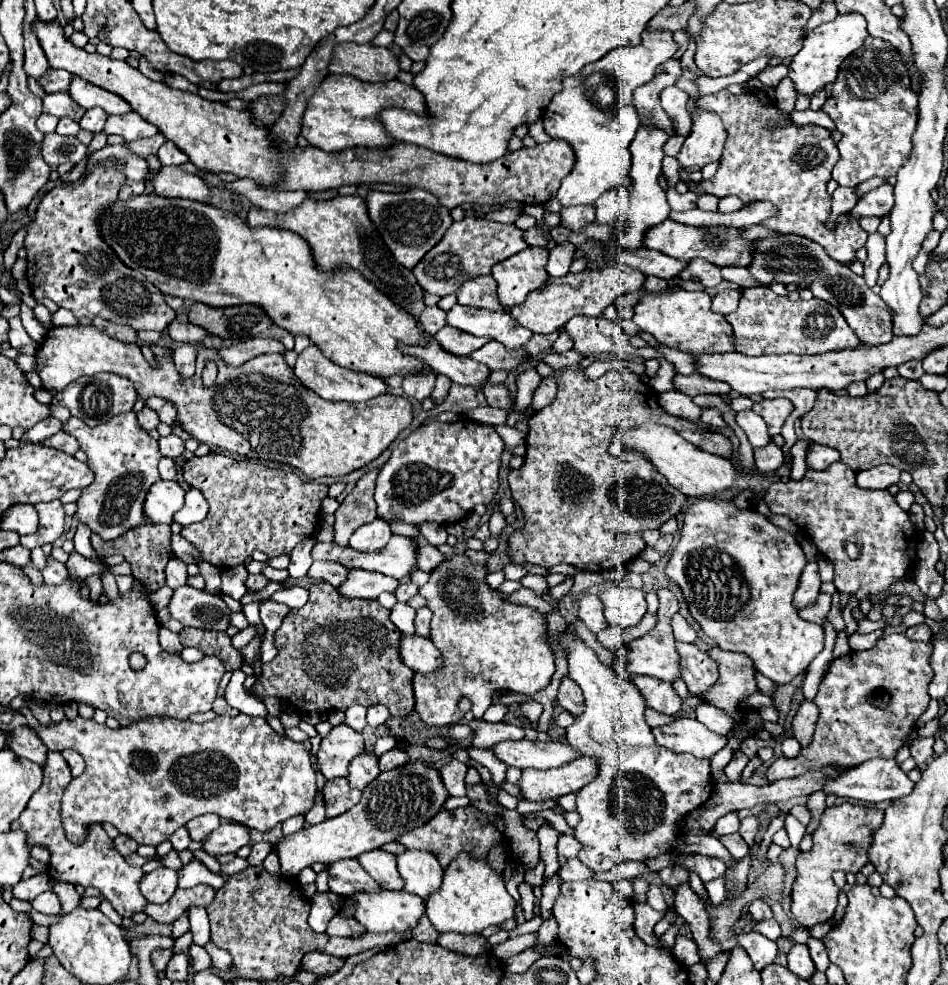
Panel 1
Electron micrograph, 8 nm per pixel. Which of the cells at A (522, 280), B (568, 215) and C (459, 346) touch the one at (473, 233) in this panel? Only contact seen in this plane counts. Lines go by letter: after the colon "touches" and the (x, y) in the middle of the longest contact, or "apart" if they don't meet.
A: touches (506, 259)
B: apart
C: apart

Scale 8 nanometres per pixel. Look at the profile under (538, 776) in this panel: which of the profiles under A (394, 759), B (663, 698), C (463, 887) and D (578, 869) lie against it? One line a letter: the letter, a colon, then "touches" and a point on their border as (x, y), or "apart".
A: apart
B: apart
C: apart
D: apart

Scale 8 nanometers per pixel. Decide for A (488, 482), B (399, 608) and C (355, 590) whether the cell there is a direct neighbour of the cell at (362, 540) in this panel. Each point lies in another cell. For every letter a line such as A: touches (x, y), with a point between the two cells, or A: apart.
A: touches (383, 519)
B: apart
C: apart

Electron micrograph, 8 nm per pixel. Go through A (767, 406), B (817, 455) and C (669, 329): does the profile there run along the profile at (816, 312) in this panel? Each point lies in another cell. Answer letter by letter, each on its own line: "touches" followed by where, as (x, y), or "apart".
A: apart
B: apart
C: touches (732, 331)

